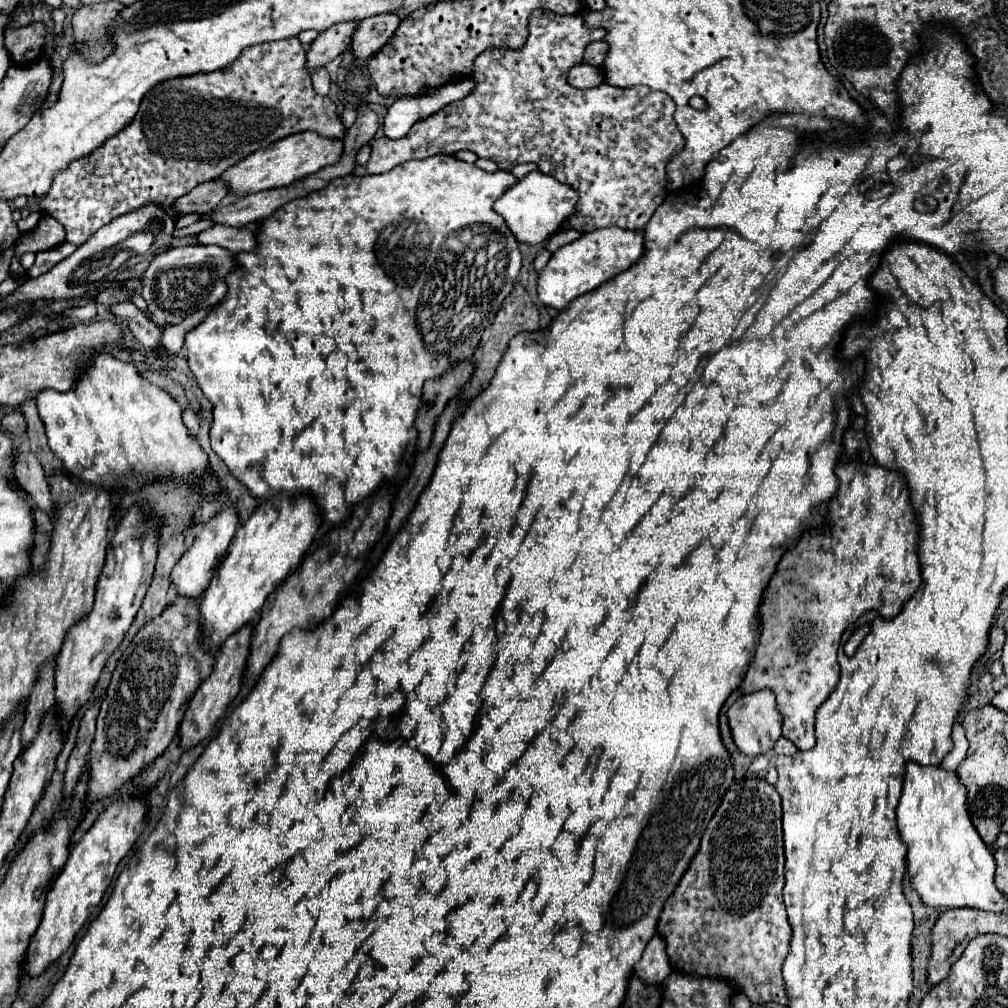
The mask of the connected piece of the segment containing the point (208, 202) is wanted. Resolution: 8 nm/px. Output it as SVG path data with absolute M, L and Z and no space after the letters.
M216 178L212 182L202 182L196 186L196 190L188 192L184 198L176 200L176 210L180 214L196 212L196 214L208 214L212 212L224 198L228 196L228 186L222 178Z

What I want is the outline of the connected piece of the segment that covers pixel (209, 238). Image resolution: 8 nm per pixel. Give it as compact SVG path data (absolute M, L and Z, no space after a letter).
M258 222L240 226L240 228L216 224L216 226L210 226L204 232L200 232L196 238L200 244L216 244L216 246L232 250L236 254L236 252L248 252L248 250L256 248L256 230L258 230Z

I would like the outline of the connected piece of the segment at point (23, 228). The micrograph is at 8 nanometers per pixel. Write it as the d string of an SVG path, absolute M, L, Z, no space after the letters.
M41 211L31 212L26 219L19 220L17 222L17 226L19 230L24 234L25 232L33 230L37 226L41 217L42 217Z

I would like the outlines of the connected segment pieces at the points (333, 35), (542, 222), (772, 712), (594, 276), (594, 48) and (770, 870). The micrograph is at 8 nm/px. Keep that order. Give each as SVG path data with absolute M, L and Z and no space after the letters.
M340 22L326 32L322 32L308 50L308 64L306 70L312 72L314 68L326 66L330 60L334 60L338 54L342 54L348 44L352 42L352 34L358 28L358 22Z
M534 170L528 176L518 178L494 202L494 210L496 210L496 214L500 214L504 218L504 222L508 224L510 232L516 236L518 242L526 242L526 244L534 246L534 244L546 242L552 234L556 234L560 230L562 222L566 222L568 216L574 214L576 200L578 200L578 194L568 184L562 184L556 178Z
M760 690L760 692L740 696L728 710L728 722L730 722L732 738L738 746L738 750L748 756L766 754L768 750L774 748L776 740L782 736L782 732L780 732L782 714L776 706L776 696L770 690Z
M600 228L584 232L578 240L562 246L552 254L544 270L538 274L538 298L542 304L562 310L574 298L598 288L602 282L614 278L628 266L632 266L644 252L644 236L638 230L624 228Z
M592 42L592 44L586 46L584 52L586 52L586 54L584 54L584 60L586 60L590 66L602 66L604 56L606 56L606 52L608 52L608 44L604 44L604 42Z
M736 780L726 792L720 808L710 820L698 854L682 876L674 894L666 900L658 920L658 934L666 940L674 970L694 976L710 976L732 982L736 992L744 992L752 1002L776 1002L788 1006L782 980L782 964L790 948L792 930L782 904L784 888L784 842L782 806L774 786L766 780Z

